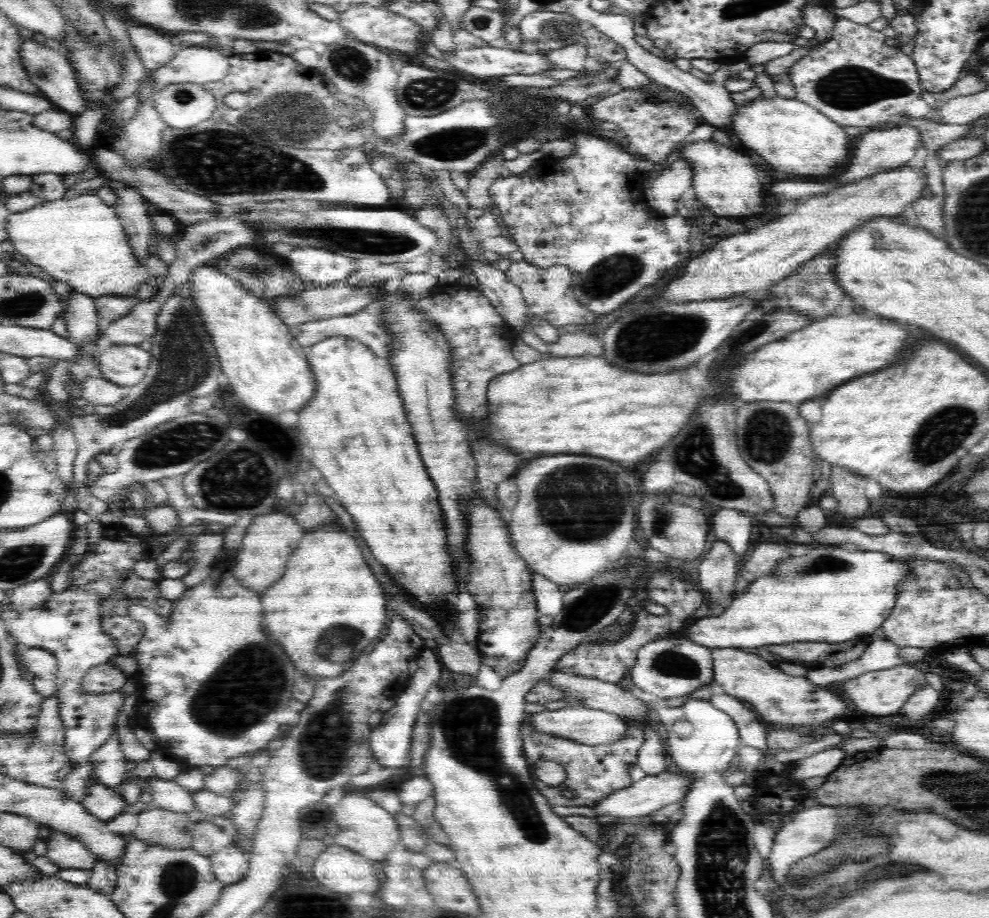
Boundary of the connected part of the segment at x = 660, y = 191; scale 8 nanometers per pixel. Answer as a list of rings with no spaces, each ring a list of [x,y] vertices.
[[[687,160],[675,161],[654,179],[646,180],[643,184],[643,195],[646,204],[660,214],[668,217],[678,214],[676,204],[683,192],[692,187],[692,167]]]

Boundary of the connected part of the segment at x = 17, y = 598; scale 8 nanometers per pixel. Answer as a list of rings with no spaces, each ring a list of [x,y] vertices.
[[[51,575],[17,586],[9,592],[8,602],[10,602],[12,609],[24,612],[24,610],[39,607],[53,593],[52,588],[50,588]]]

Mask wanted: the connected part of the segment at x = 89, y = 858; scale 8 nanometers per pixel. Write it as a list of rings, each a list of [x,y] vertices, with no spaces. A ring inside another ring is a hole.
[[[53,831],[47,840],[47,853],[44,856],[62,869],[90,870],[97,862],[97,858],[84,846],[83,842],[58,831]]]

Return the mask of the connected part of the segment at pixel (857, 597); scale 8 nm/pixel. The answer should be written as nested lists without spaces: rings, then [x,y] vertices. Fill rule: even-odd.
[[[816,545],[806,556],[782,561],[774,576],[760,575],[744,593],[735,596],[722,614],[701,614],[685,638],[711,648],[760,648],[804,642],[834,644],[862,636],[869,638],[894,608],[897,584],[904,573],[903,562],[884,552]]]

